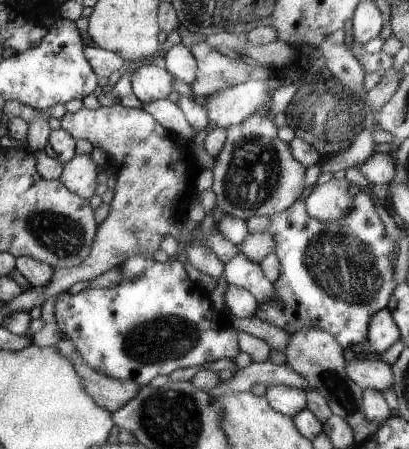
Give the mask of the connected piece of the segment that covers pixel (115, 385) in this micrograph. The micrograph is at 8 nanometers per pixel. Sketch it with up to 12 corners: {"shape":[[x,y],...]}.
{"shape":[[71,339],[55,347],[72,362],[86,391],[109,412],[139,394],[136,380],[94,369]]}

